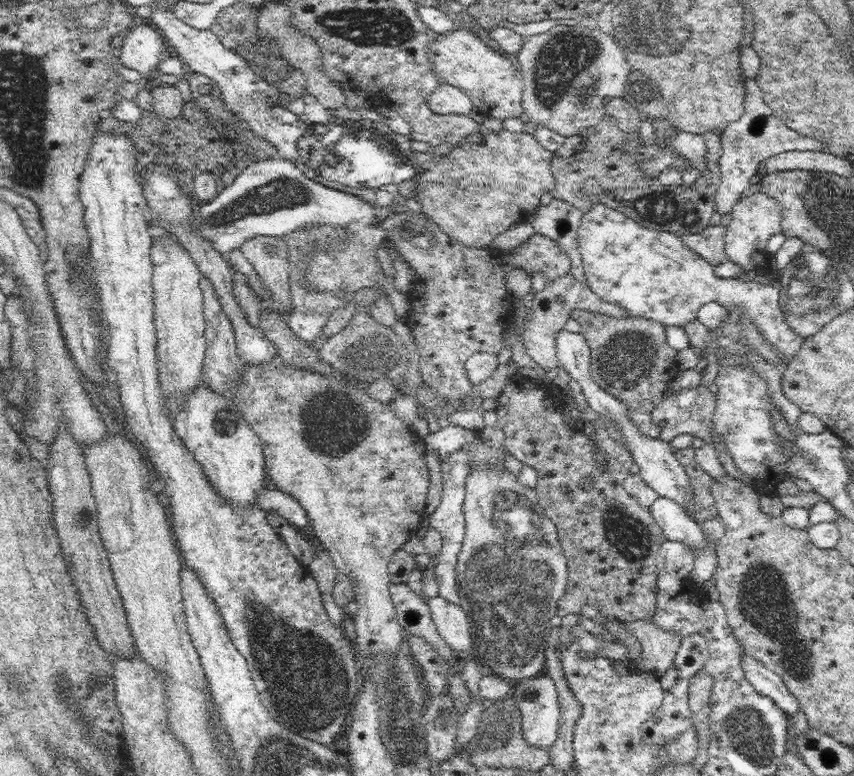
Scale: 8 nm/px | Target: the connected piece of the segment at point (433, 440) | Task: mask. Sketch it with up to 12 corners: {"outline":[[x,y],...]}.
{"outline":[[448,424],[423,442],[428,453],[460,450],[472,433]]}

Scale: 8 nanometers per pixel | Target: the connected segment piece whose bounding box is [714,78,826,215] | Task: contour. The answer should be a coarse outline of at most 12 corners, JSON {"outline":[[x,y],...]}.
{"outline":[[746,79],[744,114],[721,132],[716,211],[731,213],[758,166],[825,152],[786,126]]}

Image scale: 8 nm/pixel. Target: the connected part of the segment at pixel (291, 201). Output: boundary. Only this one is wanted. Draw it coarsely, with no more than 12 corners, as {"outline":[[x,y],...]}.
{"outline":[[277,156],[194,214],[226,258],[250,237],[374,225],[362,197]]}

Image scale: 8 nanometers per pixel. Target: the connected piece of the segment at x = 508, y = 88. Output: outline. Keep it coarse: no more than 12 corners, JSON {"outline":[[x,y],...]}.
{"outline":[[470,26],[430,44],[440,83],[486,118],[523,113],[520,68]]}

